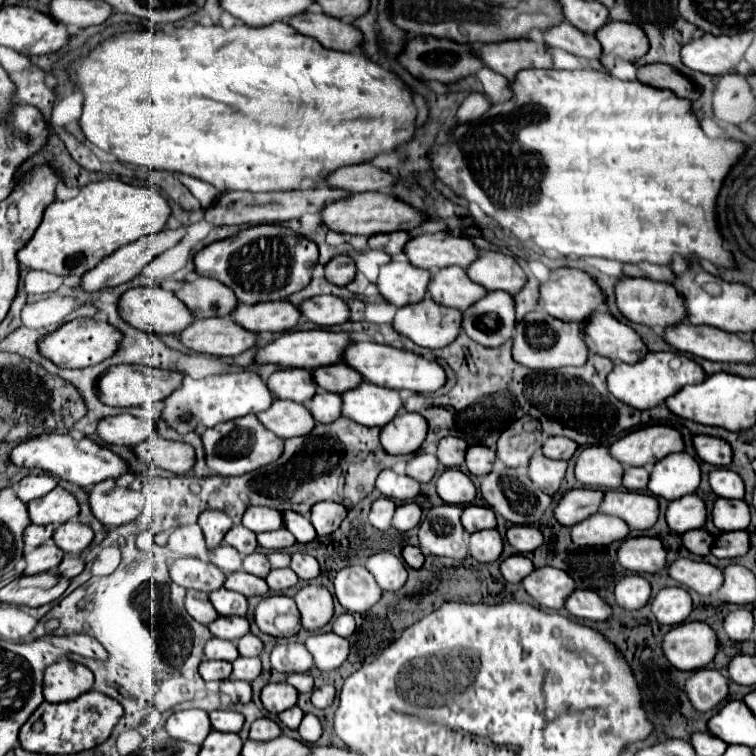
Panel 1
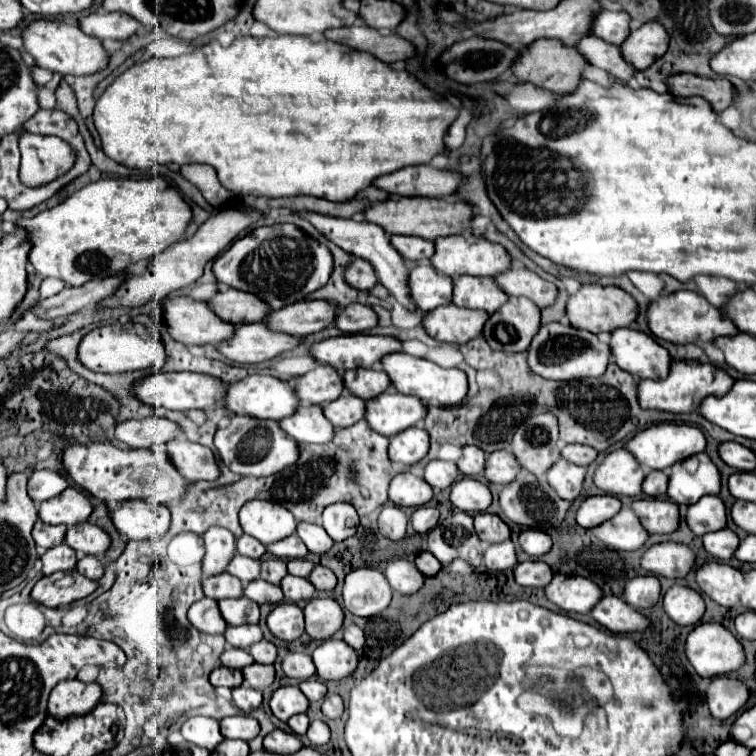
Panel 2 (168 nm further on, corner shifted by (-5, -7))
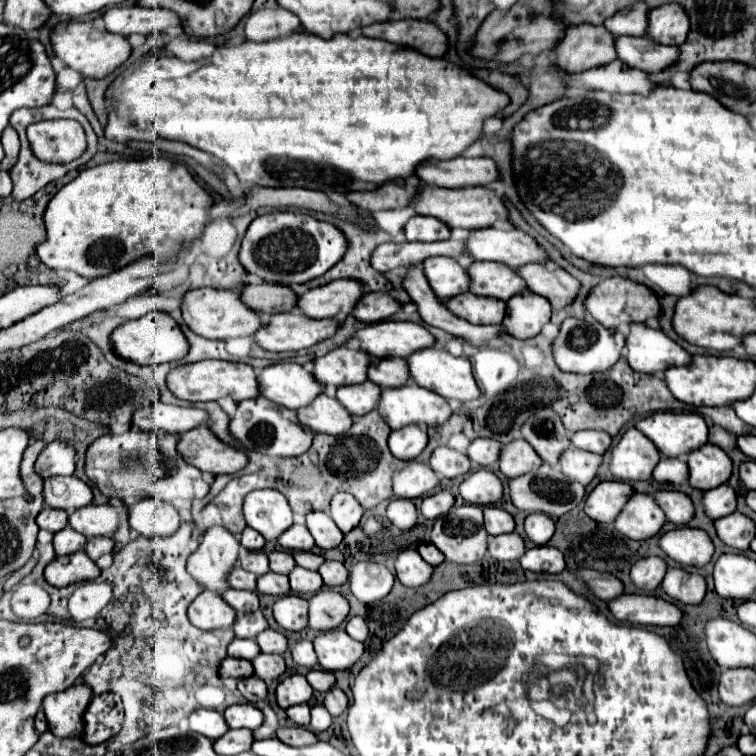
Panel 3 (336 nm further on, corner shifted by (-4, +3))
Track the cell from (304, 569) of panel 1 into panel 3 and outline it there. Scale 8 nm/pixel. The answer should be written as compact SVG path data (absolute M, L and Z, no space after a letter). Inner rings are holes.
M324 561L320 565L318 573L320 573L324 585L328 585L328 587L340 587L348 579L346 567L342 563L338 563L338 561Z

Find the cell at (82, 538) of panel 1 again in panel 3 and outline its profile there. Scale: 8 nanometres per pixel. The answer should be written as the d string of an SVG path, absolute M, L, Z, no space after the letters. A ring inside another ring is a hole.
M88 505L82 509L76 509L70 519L70 527L78 533L84 533L84 537L112 537L118 529L118 513L110 505Z

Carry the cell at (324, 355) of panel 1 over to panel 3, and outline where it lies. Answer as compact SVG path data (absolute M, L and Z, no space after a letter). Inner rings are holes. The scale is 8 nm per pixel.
M402 321L366 325L354 333L354 339L360 341L360 349L372 359L408 357L414 351L434 345L434 337L426 331L426 327Z

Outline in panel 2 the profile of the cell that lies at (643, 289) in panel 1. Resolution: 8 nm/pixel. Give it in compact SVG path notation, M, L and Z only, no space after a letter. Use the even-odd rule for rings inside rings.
M677 291L671 295L663 295L661 299L655 299L649 305L647 321L653 335L657 335L663 341L681 343L681 345L699 343L699 341L711 343L717 337L729 337L729 335L739 333L737 325L733 325L729 317L723 317L723 311L719 307L713 307L703 295L693 293L693 291Z

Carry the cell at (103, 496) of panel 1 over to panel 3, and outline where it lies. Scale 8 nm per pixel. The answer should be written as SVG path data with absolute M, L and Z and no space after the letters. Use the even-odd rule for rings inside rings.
M140 499L128 507L130 527L146 537L168 537L180 525L178 511L160 499Z

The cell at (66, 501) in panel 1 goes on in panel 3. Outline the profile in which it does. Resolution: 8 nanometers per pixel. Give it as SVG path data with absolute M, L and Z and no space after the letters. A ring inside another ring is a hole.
M52 477L44 481L44 503L72 513L92 503L92 489L78 477Z

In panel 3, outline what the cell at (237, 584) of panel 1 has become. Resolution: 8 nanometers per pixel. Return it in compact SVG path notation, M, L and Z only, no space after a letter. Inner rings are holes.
M264 573L258 577L256 581L256 591L258 593L266 593L266 595L276 595L276 597L282 597L290 591L290 583L288 583L288 577L286 575L278 575L278 573Z

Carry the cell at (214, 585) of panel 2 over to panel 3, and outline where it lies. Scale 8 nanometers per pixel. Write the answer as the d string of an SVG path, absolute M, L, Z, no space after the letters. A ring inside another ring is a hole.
M234 567L230 573L228 573L228 585L234 587L234 589L250 589L250 591L256 591L256 575L244 571L242 567Z

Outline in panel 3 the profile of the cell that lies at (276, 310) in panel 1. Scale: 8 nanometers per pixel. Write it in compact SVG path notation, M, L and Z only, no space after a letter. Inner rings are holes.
M340 279L324 287L308 289L298 297L298 309L302 315L312 319L340 319L344 315L352 315L352 309L360 295L360 281Z

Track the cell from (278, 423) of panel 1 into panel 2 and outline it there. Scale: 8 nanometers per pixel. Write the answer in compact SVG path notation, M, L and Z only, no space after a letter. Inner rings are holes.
M301 405L293 417L279 421L279 425L297 443L329 443L335 437L335 427L319 405Z

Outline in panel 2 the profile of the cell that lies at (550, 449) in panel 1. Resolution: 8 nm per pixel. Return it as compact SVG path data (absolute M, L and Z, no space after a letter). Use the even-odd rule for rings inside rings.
M565 445L561 449L561 457L575 465L591 465L597 459L599 451L589 445Z

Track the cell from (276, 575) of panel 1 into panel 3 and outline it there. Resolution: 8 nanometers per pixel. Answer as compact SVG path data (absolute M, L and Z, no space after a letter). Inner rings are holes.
M294 567L288 575L290 579L290 591L298 595L312 595L322 589L322 577L318 571L308 571L304 567Z

